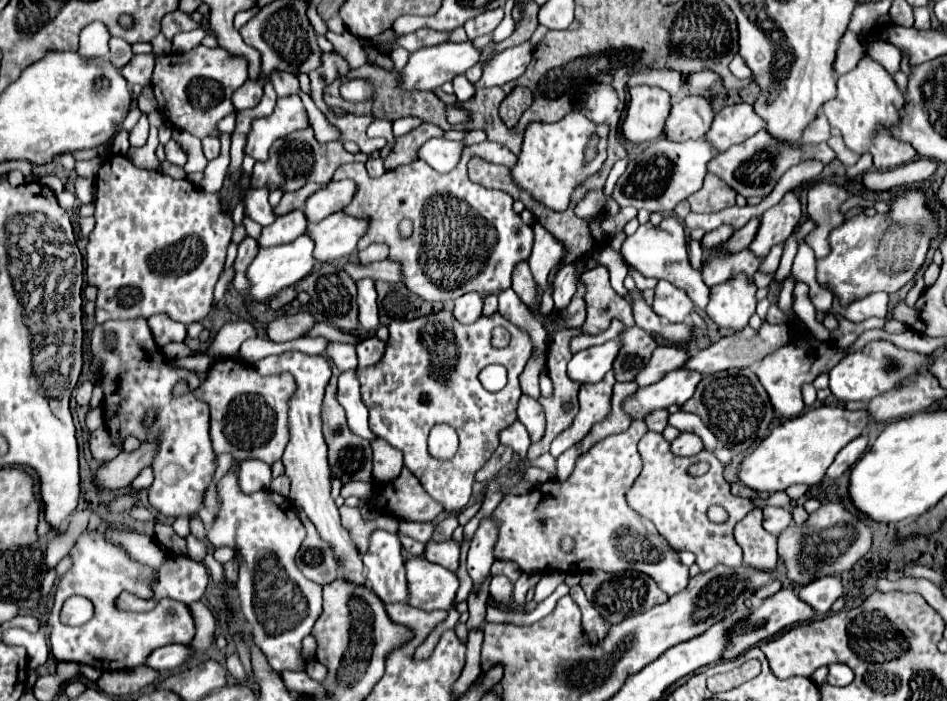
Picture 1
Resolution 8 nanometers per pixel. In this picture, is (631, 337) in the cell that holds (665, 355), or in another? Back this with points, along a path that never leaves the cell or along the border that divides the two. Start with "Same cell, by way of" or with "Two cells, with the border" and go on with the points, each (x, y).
Two cells, with the border (633, 381), (636, 374), (646, 367), (652, 352), (659, 346)

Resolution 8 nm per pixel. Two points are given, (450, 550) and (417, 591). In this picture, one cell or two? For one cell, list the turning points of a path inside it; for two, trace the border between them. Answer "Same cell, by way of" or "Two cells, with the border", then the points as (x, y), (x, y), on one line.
Two cells, with the border (424, 555), (426, 560), (439, 564), (450, 570), (450, 572), (455, 573)

